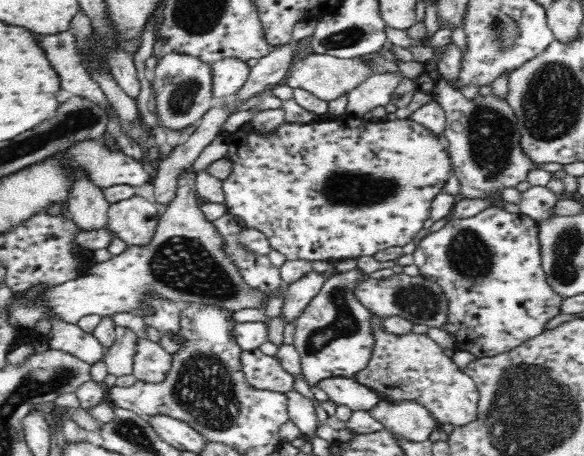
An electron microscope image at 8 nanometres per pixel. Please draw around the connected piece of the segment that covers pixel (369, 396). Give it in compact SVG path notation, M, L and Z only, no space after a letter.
M335 376L319 380L318 386L326 392L329 400L350 410L371 412L382 402L378 391L358 382L355 378Z

